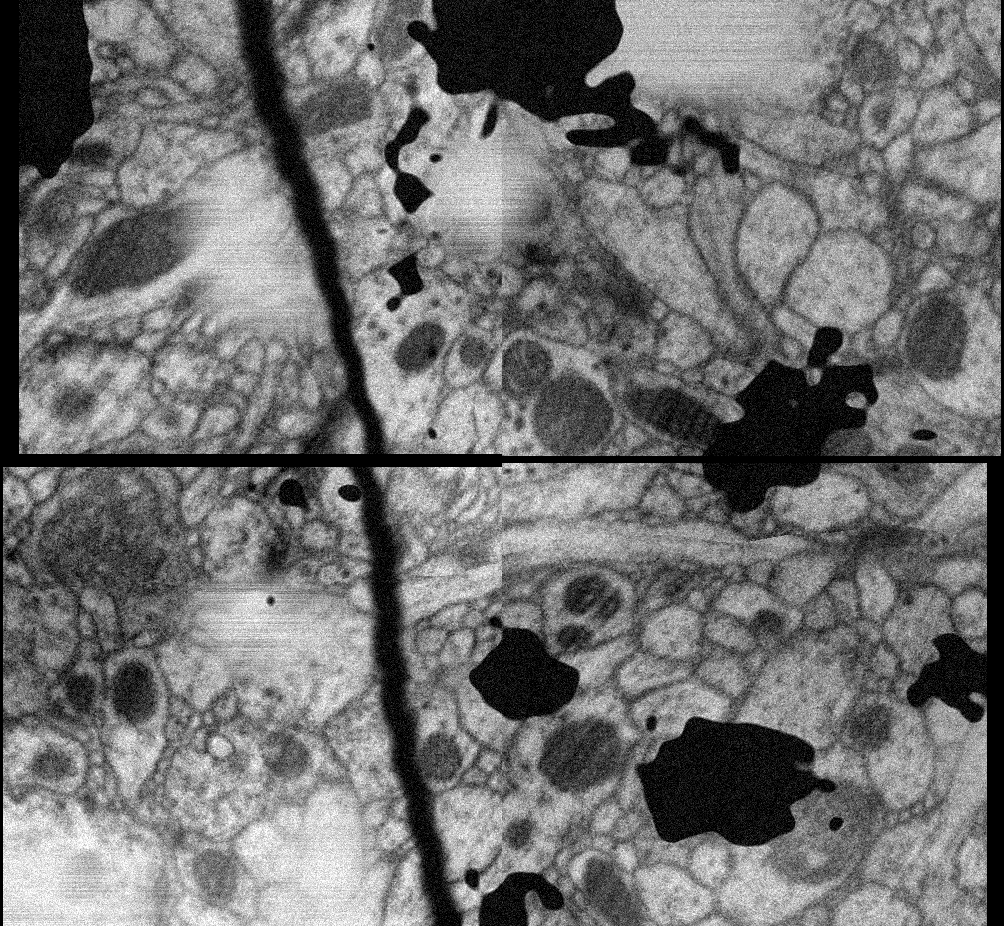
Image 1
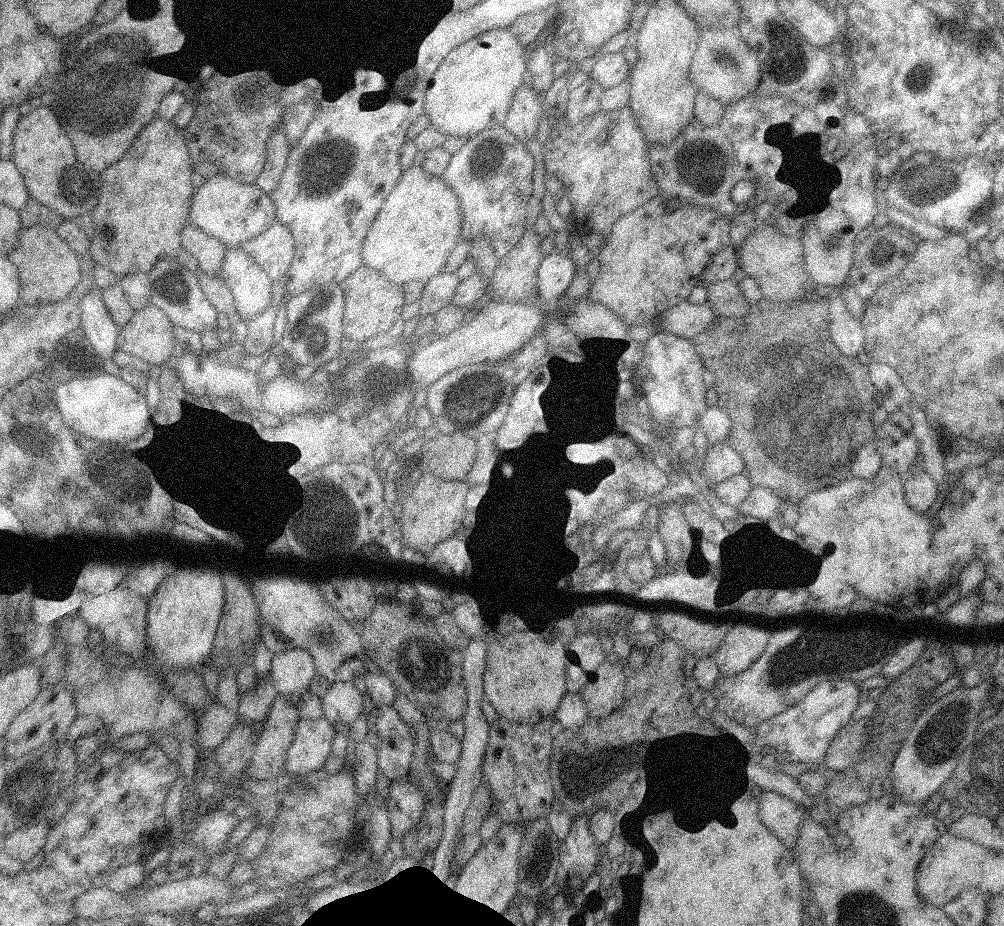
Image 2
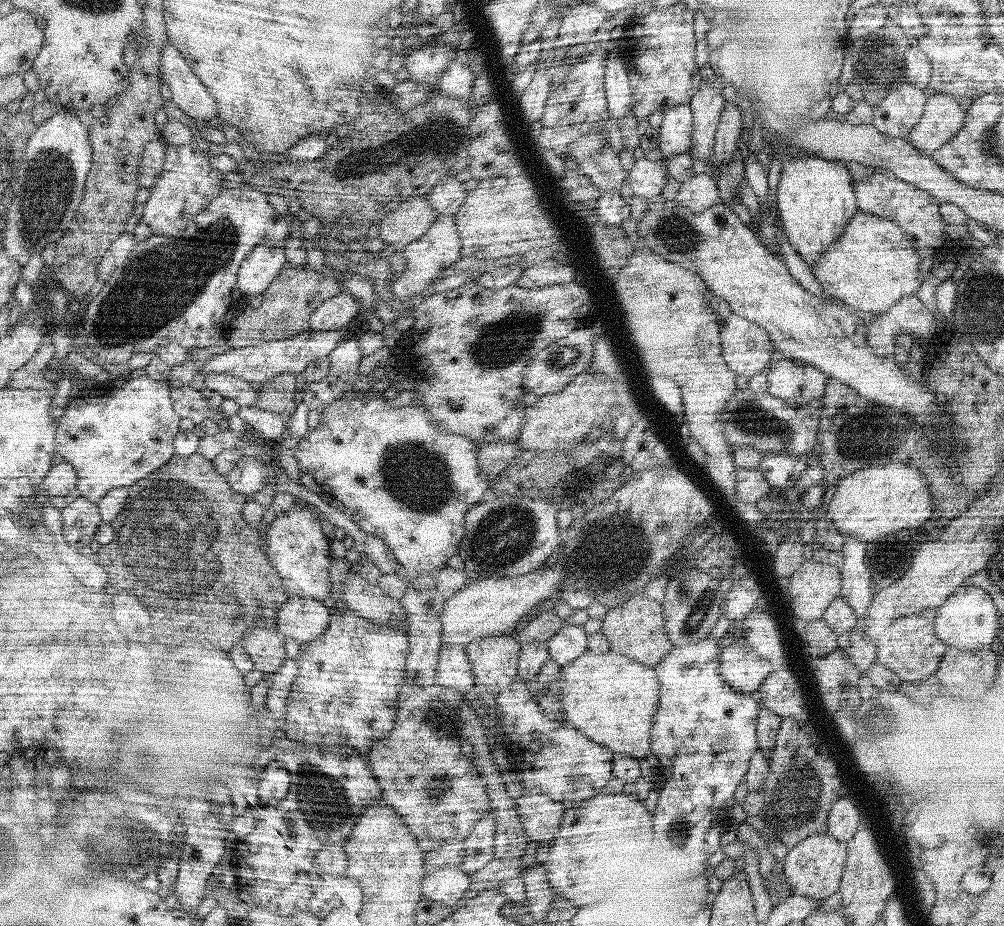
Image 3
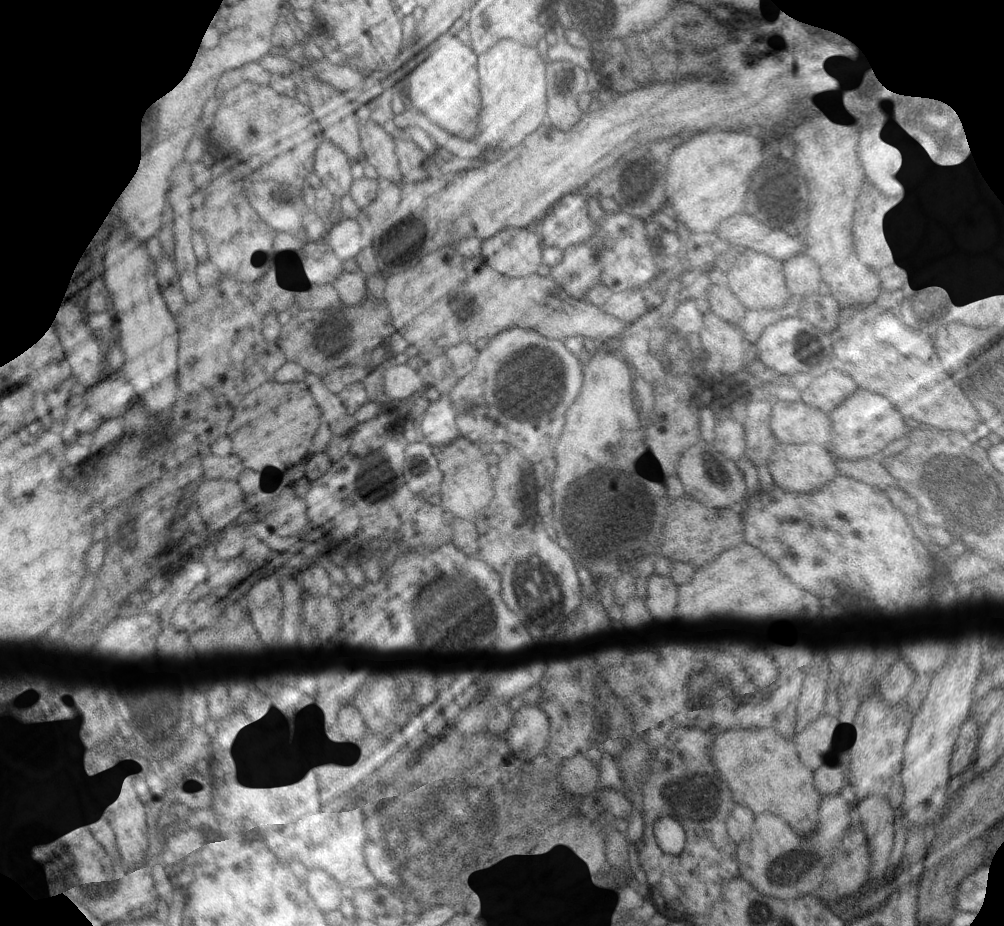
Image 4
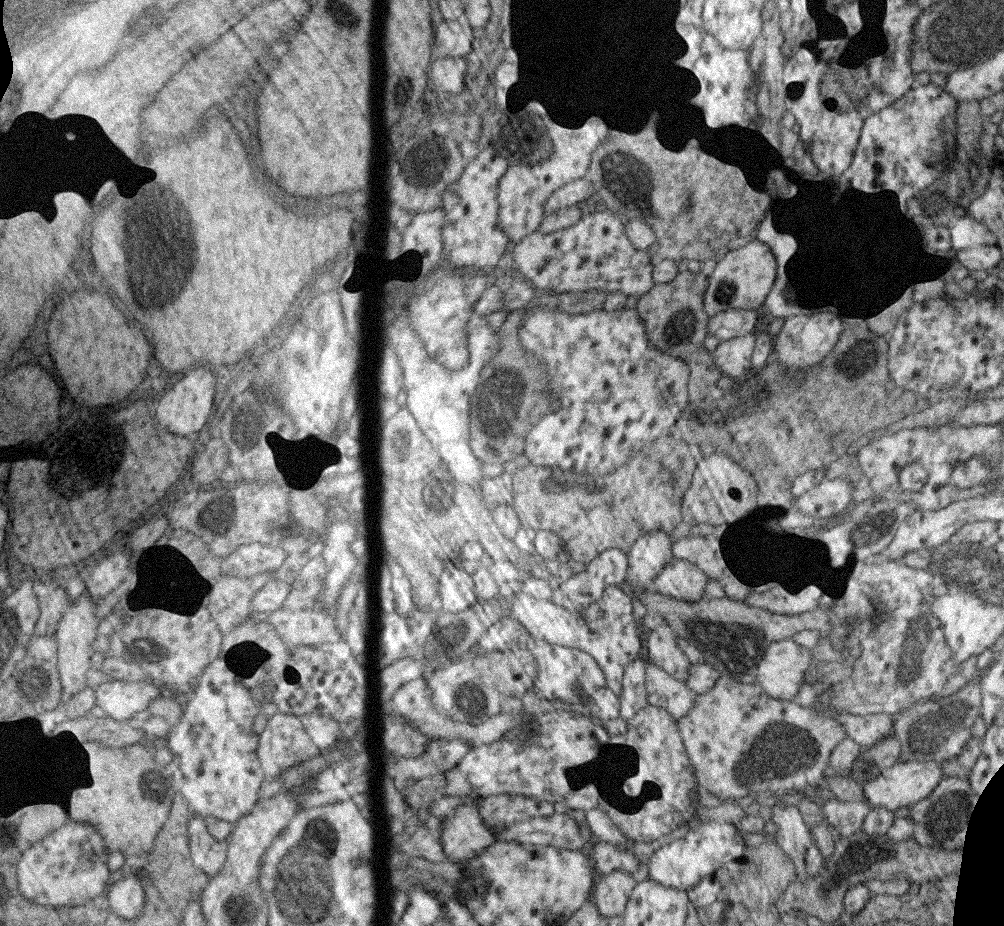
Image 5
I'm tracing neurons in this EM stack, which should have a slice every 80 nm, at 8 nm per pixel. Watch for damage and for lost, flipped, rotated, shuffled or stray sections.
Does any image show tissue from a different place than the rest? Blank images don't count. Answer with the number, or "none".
5

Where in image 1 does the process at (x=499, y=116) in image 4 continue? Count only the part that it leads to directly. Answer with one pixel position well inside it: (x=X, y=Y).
(x=847, y=280)

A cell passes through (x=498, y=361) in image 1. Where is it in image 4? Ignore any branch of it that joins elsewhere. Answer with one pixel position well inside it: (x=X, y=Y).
(x=438, y=426)

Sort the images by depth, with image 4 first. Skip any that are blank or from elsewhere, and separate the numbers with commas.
4, 3, 2, 1

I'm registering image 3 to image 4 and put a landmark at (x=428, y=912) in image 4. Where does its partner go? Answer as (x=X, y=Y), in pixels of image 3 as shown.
(x=97, y=564)

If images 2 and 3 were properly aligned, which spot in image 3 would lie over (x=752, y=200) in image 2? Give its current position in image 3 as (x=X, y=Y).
(x=263, y=769)

